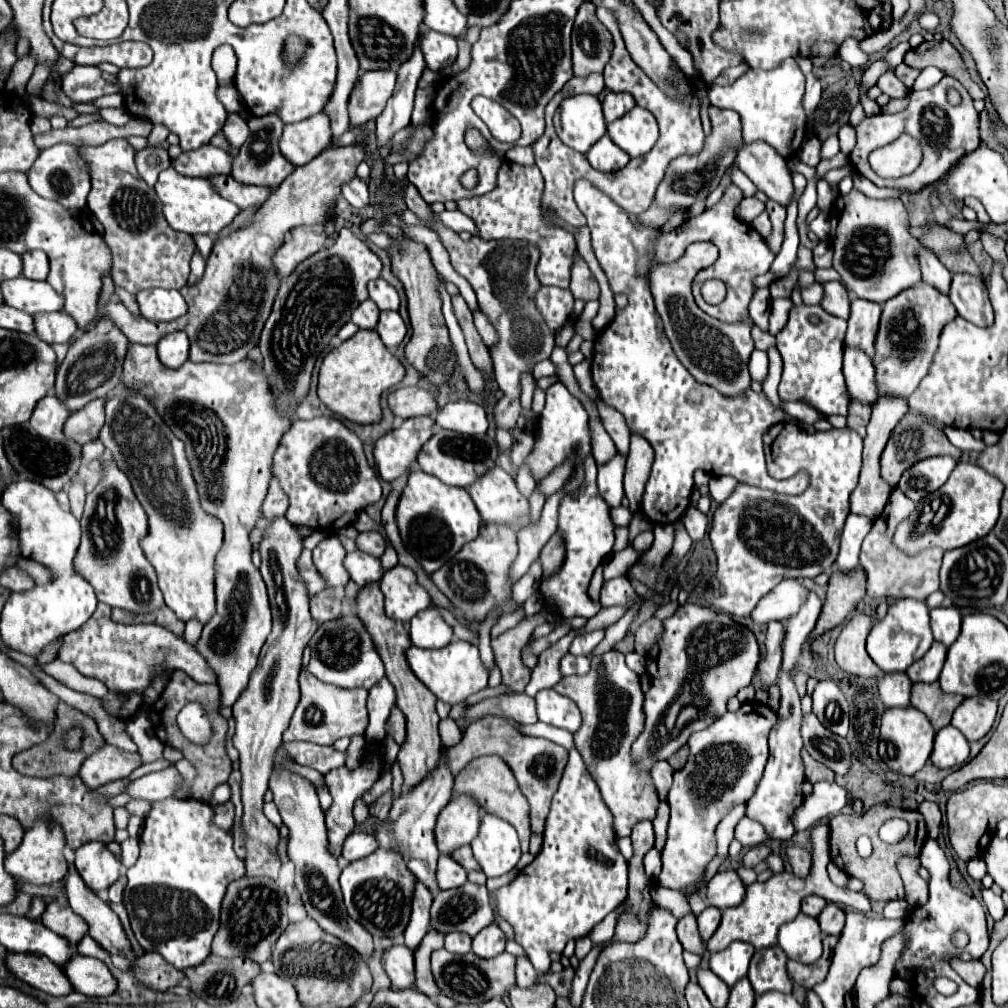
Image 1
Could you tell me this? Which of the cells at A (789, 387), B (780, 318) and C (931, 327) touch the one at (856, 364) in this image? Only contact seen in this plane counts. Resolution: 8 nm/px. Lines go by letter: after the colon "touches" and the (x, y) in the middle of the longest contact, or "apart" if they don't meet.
A: touches (843, 376)
B: apart
C: touches (875, 377)

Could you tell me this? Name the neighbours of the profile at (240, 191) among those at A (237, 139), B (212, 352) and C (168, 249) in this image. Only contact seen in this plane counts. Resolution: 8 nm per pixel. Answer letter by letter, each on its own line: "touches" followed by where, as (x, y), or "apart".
A: apart
B: touches (266, 198)
C: apart

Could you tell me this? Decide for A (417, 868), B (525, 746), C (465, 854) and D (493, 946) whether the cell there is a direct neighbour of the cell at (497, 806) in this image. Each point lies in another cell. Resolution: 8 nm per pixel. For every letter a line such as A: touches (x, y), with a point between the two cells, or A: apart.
A: touches (452, 784)
B: touches (489, 754)
C: apart
D: apart

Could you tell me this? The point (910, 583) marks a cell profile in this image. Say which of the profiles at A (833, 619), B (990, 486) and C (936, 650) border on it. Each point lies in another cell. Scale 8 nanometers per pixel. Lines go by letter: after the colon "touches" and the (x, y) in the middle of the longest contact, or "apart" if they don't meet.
A: touches (863, 570)
B: touches (913, 554)
C: apart

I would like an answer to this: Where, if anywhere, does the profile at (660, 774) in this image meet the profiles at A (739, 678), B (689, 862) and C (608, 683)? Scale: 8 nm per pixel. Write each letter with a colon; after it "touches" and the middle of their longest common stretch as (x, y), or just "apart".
A: touches (654, 763)
B: touches (670, 786)
C: touches (655, 786)

